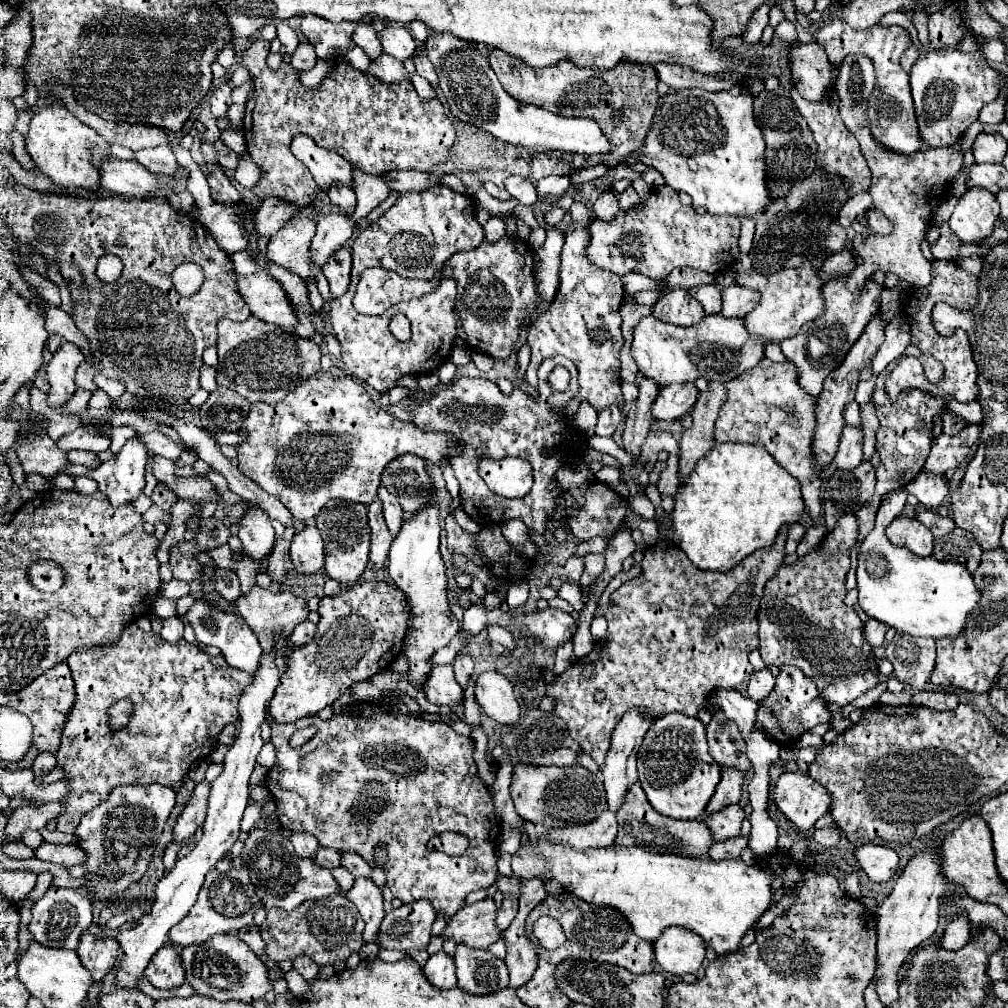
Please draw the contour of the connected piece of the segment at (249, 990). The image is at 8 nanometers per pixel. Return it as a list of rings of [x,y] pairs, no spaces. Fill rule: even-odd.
[[[213,935],[205,943],[187,945],[183,949],[183,967],[187,973],[187,983],[195,989],[195,993],[217,999],[217,1001],[259,1001],[273,989],[273,981],[269,977],[269,967],[235,935]]]

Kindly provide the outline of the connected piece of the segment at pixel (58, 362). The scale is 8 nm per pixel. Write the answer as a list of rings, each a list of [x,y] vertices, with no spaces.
[[[63,343],[47,363],[47,383],[51,385],[51,391],[47,393],[47,405],[51,405],[53,411],[61,411],[75,395],[75,371],[83,359],[85,355],[77,345]]]

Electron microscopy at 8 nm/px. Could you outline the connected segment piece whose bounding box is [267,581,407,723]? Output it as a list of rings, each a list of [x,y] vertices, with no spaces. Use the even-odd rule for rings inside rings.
[[[385,581],[359,583],[337,597],[323,597],[319,603],[319,613],[321,613],[321,621],[317,625],[317,633],[313,641],[295,647],[293,653],[289,655],[289,667],[281,675],[281,685],[277,687],[267,709],[269,721],[295,723],[301,717],[315,715],[317,711],[331,705],[339,695],[343,695],[351,683],[369,679],[375,673],[385,671],[393,661],[393,657],[397,657],[403,649],[403,637],[407,631],[405,601],[401,591],[397,591],[395,585],[389,585]]]

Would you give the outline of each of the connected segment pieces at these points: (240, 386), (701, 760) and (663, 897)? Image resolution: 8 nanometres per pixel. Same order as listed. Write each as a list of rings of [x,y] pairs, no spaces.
[[[253,315],[247,321],[219,319],[217,329],[217,381],[221,385],[229,385],[241,397],[251,399],[251,403],[277,403],[291,389],[321,369],[321,351],[313,339],[301,339],[295,333],[265,323]]]
[[[669,713],[653,721],[637,753],[637,767],[639,783],[653,809],[673,819],[699,819],[721,777],[721,767],[713,763],[707,749],[705,725],[681,713]]]
[[[547,829],[537,833],[537,847],[529,843],[527,847],[519,847],[519,851],[511,859],[513,873],[517,877],[541,877],[543,881],[555,879],[565,889],[573,891],[577,897],[585,899],[587,903],[605,905],[621,911],[631,927],[633,933],[641,939],[655,941],[667,927],[679,925],[699,933],[717,955],[727,955],[739,949],[741,939],[755,923],[763,917],[763,913],[773,905],[773,879],[775,873],[765,867],[745,865],[739,861],[711,861],[711,859],[691,859],[691,857],[677,857],[677,855],[655,855],[643,851],[641,847],[631,849],[585,849],[575,851],[561,845],[547,845]]]

